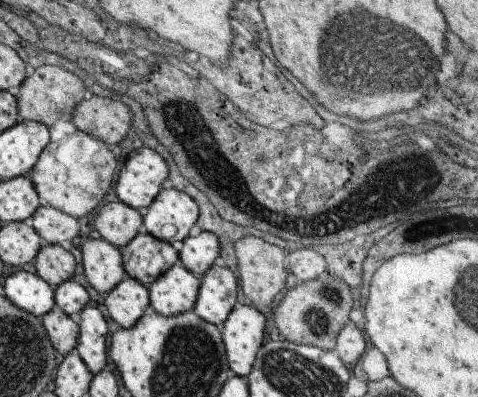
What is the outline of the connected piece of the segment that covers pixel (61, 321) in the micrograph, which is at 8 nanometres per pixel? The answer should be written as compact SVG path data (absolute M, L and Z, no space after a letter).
M48 312L42 321L54 349L62 355L76 349L79 336L79 325L65 313Z

